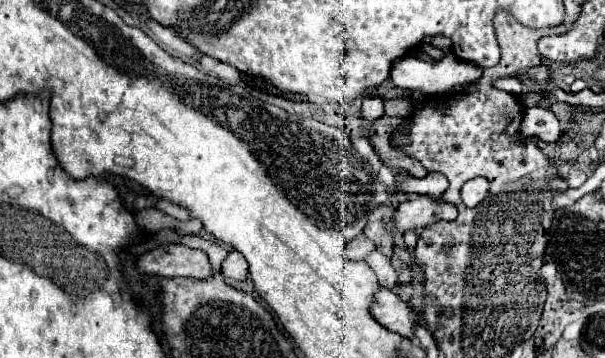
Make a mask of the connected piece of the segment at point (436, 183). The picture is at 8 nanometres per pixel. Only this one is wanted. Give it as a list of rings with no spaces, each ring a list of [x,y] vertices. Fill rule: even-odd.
[[[400,171],[398,187],[404,189],[408,195],[418,193],[418,195],[430,195],[438,199],[448,189],[448,179],[442,173],[428,173],[424,179],[414,179],[406,171]]]

